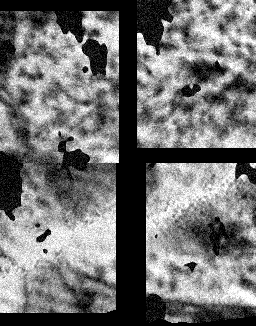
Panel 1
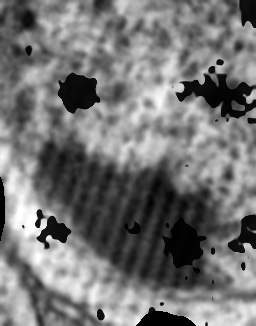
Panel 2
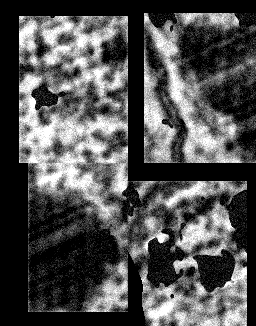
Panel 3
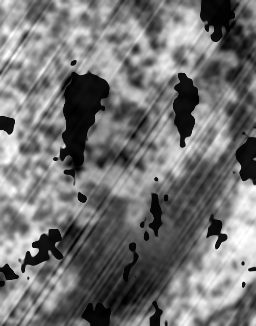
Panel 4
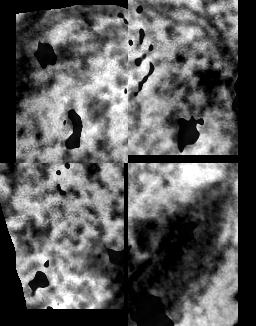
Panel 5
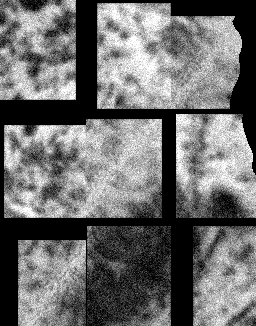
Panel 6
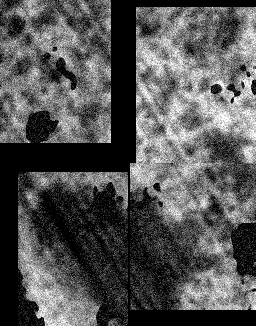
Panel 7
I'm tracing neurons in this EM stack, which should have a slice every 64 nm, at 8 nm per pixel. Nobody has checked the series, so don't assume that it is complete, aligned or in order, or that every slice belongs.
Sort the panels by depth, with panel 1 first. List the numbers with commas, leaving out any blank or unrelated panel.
1, 6, 5, 4, 2, 7, 3

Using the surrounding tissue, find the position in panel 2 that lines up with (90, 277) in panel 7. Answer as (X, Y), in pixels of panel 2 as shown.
(93, 234)

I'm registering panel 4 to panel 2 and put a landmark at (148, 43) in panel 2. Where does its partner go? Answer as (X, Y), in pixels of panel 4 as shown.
(110, 72)

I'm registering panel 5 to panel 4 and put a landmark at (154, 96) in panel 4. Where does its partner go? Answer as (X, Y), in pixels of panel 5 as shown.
(156, 110)

